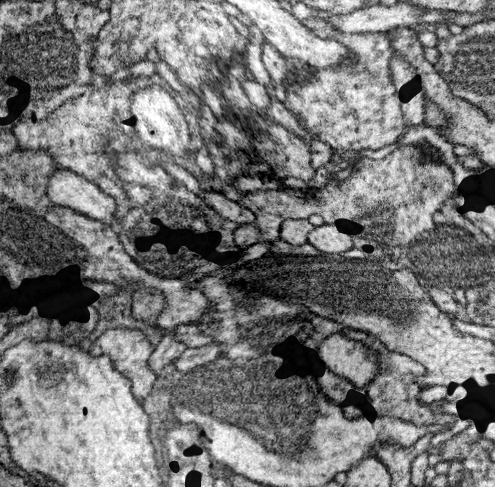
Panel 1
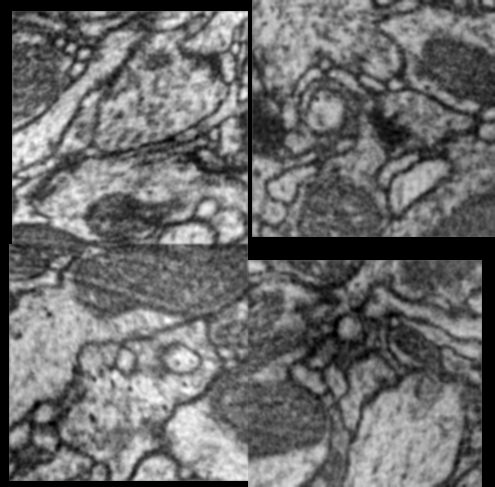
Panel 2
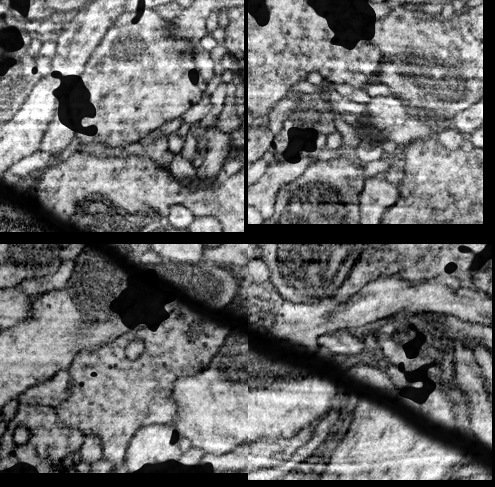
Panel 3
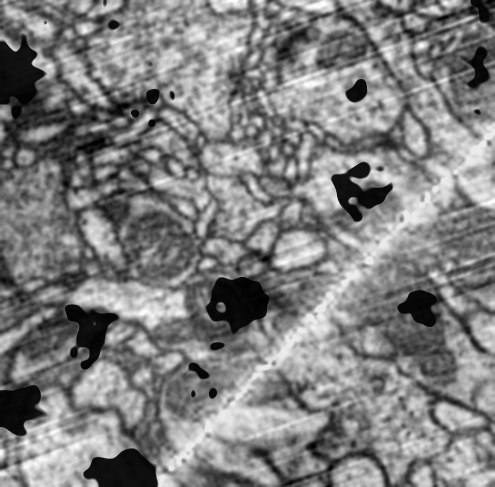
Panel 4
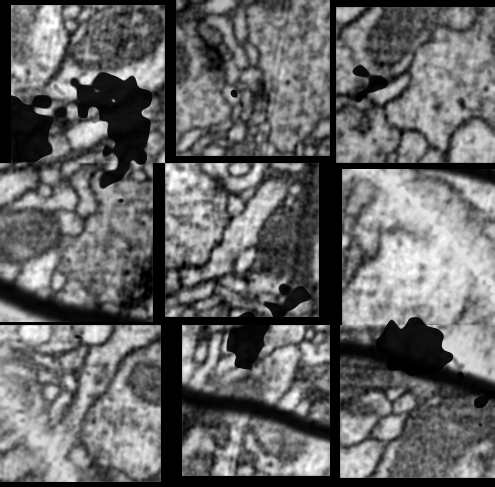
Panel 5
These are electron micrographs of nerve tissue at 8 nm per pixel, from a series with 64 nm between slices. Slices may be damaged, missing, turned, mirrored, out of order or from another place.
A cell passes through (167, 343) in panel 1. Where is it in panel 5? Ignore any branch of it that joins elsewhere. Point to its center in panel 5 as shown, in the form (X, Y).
(361, 195)

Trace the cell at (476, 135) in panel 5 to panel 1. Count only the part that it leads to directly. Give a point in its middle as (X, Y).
(367, 477)

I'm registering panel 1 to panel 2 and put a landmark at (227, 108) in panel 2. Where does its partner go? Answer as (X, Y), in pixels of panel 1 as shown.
(285, 124)

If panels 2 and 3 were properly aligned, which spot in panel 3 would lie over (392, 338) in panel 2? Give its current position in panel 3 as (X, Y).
(388, 334)

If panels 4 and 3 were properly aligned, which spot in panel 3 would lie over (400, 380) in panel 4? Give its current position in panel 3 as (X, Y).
(111, 352)

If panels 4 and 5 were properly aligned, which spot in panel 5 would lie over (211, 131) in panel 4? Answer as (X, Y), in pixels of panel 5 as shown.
(290, 138)

